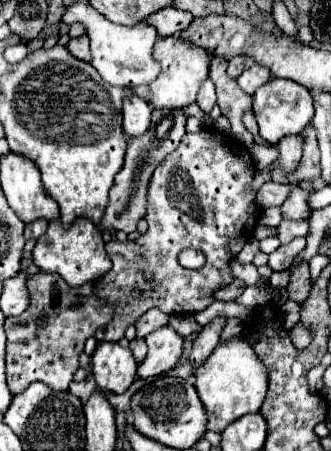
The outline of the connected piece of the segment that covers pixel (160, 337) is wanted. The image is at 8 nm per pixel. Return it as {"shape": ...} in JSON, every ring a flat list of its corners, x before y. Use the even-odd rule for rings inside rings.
{"shape":[[168,325,150,333,146,337,146,343,148,343,148,355,142,363,138,363,136,371,140,379,148,379,170,371,182,355,182,337]]}

